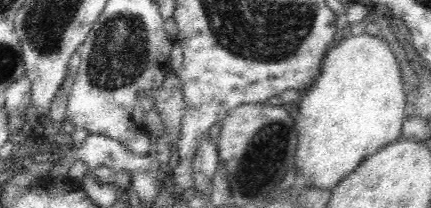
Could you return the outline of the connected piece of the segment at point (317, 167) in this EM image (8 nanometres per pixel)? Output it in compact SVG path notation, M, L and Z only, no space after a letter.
M366 32L359 36L345 33L329 48L319 75L298 98L296 172L308 186L320 190L334 188L354 172L362 160L401 137L401 128L408 118L407 89L400 73L400 63L392 52L384 39Z

